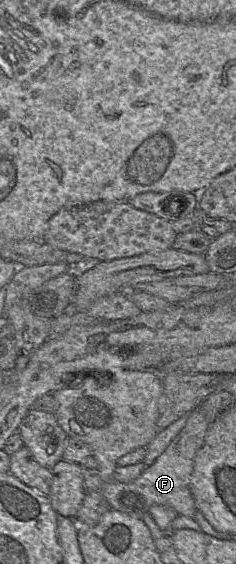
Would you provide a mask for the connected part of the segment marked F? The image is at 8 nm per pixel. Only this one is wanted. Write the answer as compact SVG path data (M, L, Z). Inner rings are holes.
M198 408L194 409L181 432L171 441L155 462L146 467L134 481L121 483L114 478L105 481L99 469L83 468L86 492L100 492L108 501L111 509L136 518L142 518L154 505L170 506L178 515L193 518L196 506L190 491L190 477L195 455L203 444L208 428L209 423L204 414Z

